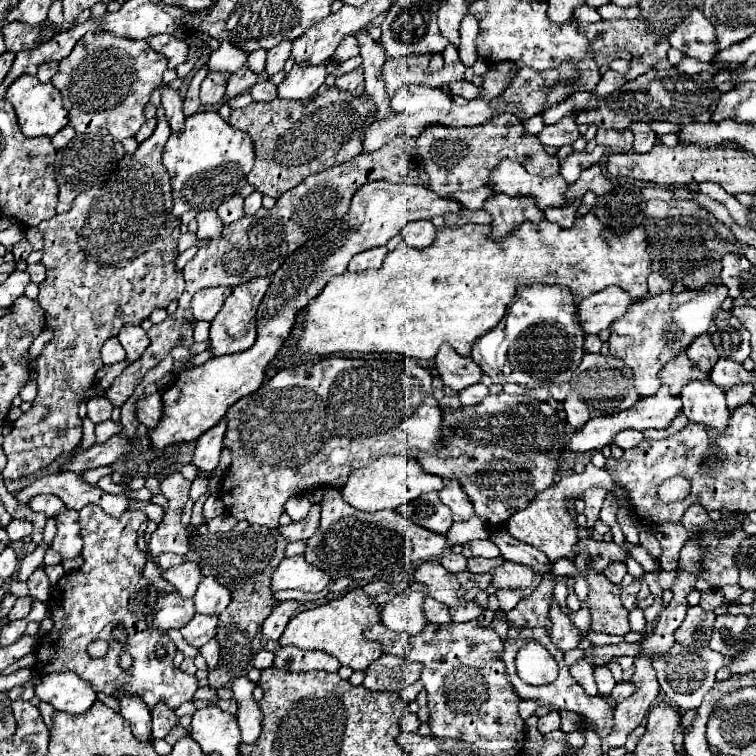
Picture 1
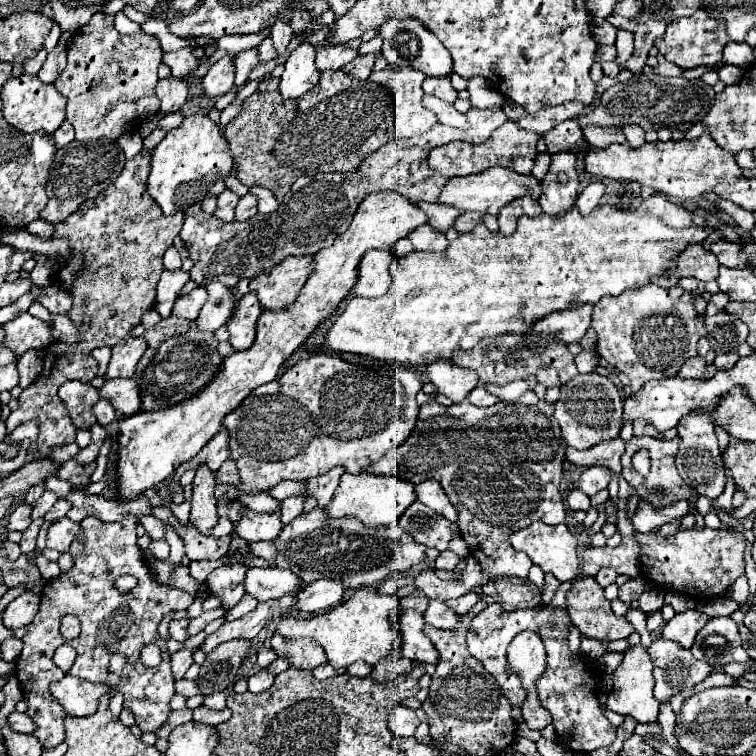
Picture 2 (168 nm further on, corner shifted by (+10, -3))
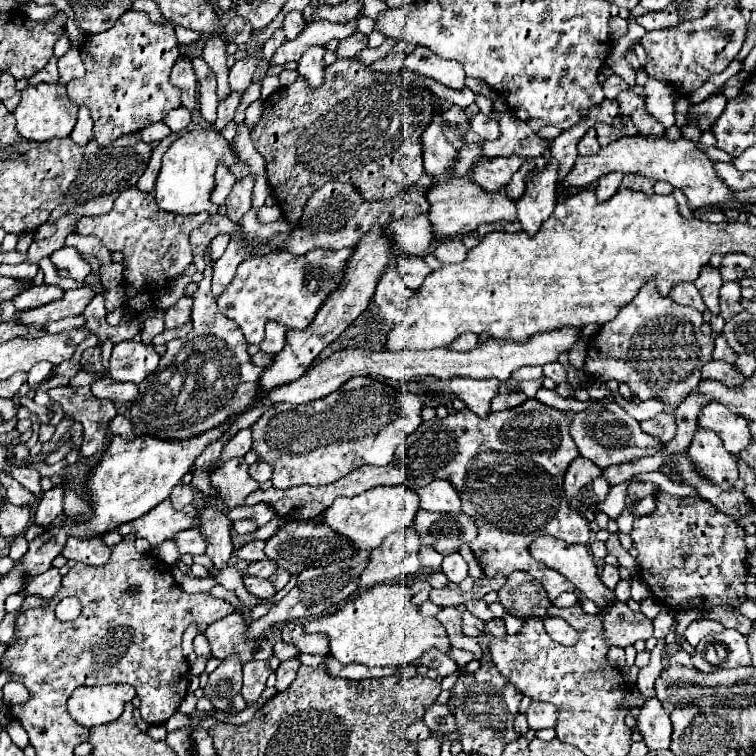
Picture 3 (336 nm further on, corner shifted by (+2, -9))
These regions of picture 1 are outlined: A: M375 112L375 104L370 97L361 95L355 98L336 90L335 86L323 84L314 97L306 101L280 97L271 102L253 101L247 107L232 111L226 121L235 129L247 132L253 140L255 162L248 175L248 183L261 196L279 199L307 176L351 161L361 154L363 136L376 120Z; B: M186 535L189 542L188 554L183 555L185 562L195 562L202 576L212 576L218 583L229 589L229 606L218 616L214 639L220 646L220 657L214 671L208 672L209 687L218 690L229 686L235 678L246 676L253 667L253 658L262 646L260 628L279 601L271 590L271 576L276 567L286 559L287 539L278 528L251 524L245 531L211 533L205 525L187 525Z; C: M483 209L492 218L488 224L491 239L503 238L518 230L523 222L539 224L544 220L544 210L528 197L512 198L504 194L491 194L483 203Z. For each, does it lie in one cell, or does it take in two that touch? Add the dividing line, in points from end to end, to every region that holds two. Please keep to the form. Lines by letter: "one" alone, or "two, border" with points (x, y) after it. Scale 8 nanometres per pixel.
A: one
B: one
C: one

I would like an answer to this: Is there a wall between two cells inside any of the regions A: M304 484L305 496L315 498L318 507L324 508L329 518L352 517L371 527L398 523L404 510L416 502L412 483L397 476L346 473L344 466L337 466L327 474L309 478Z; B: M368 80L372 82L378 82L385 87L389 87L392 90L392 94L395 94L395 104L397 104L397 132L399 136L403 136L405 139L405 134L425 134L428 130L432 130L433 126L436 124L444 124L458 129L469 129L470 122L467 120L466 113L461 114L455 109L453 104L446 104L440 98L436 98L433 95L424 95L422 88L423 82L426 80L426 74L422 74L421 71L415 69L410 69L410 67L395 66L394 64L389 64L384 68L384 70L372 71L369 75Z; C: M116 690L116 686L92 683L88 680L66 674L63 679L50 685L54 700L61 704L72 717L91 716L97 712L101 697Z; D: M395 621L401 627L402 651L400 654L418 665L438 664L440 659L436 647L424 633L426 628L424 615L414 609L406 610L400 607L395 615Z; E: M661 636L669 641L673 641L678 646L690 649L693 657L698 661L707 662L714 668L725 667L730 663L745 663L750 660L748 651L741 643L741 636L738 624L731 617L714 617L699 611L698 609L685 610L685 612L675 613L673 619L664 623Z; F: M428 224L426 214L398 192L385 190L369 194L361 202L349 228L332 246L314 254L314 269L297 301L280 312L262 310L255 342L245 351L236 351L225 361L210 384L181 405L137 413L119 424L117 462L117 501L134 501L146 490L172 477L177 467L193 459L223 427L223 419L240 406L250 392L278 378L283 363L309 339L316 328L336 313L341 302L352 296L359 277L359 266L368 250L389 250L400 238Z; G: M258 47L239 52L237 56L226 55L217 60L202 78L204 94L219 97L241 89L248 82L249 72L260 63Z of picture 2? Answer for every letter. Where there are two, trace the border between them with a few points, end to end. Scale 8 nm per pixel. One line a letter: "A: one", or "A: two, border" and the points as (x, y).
A: two, border (345, 472), (339, 479), (338, 485), (324, 508)
B: two, border (424, 95), (421, 100), (436, 115), (439, 122)
C: one
D: one
E: two, border (710, 618), (696, 634), (690, 648)
F: one
G: two, border (234, 57), (233, 87), (235, 89)

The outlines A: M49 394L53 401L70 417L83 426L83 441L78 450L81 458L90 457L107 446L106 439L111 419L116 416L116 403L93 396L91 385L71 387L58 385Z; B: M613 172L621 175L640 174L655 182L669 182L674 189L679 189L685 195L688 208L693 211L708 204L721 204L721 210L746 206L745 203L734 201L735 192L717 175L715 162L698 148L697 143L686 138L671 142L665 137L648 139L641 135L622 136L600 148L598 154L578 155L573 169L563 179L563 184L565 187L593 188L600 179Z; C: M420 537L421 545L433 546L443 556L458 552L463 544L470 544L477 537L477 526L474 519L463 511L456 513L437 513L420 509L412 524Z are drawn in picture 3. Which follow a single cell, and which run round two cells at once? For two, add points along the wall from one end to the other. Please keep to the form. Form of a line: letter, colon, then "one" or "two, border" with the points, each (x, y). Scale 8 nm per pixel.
A: one
B: one
C: one

